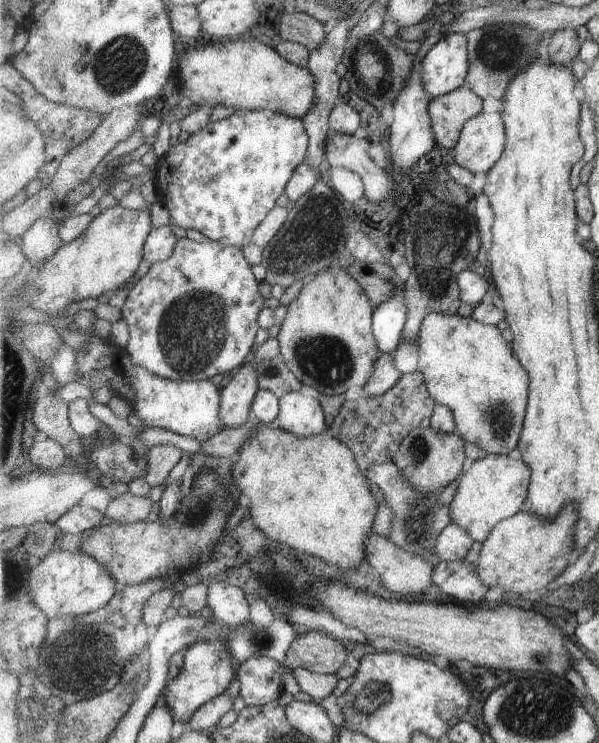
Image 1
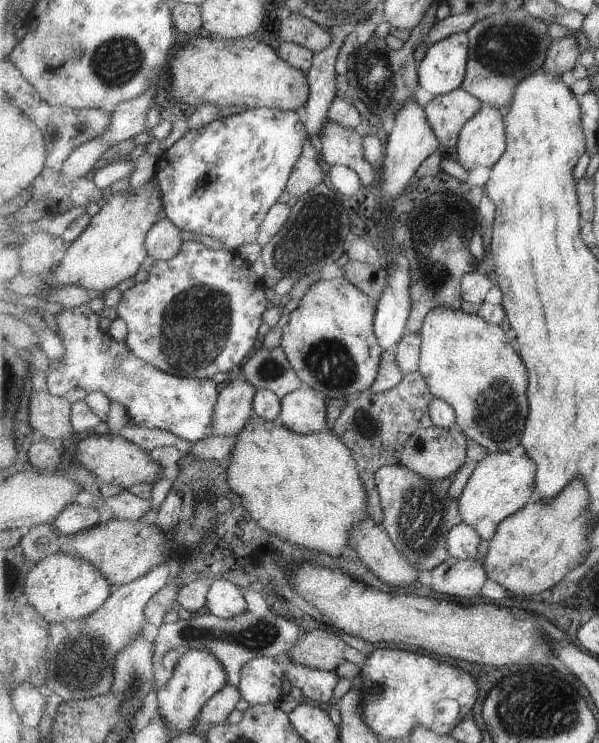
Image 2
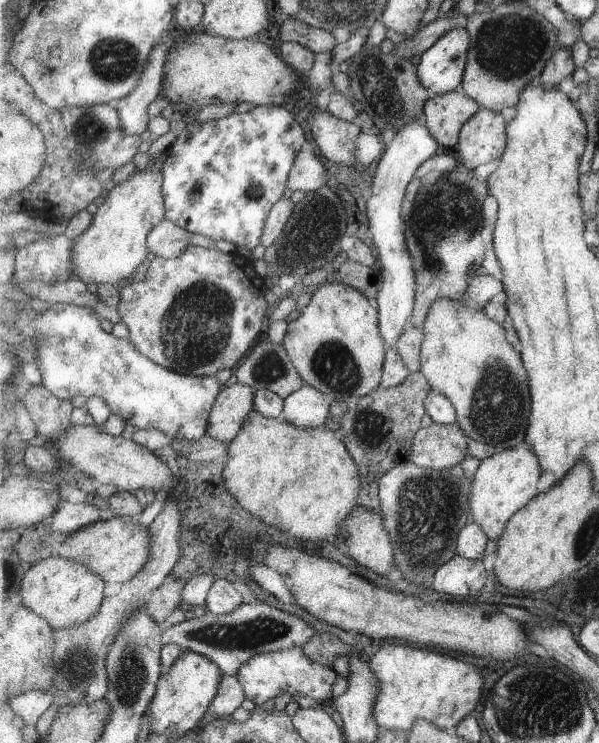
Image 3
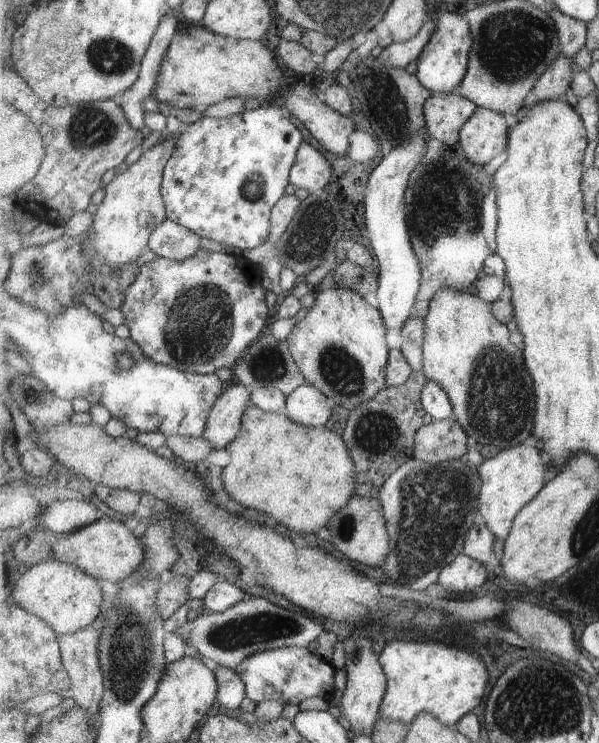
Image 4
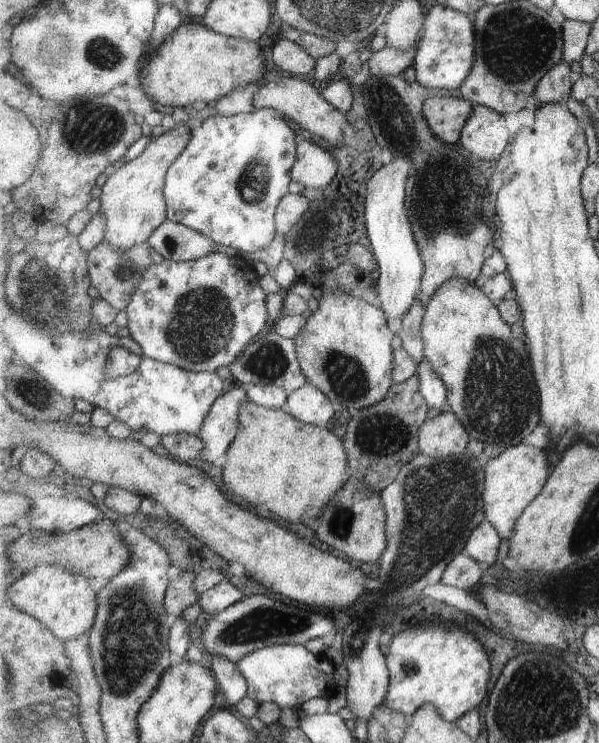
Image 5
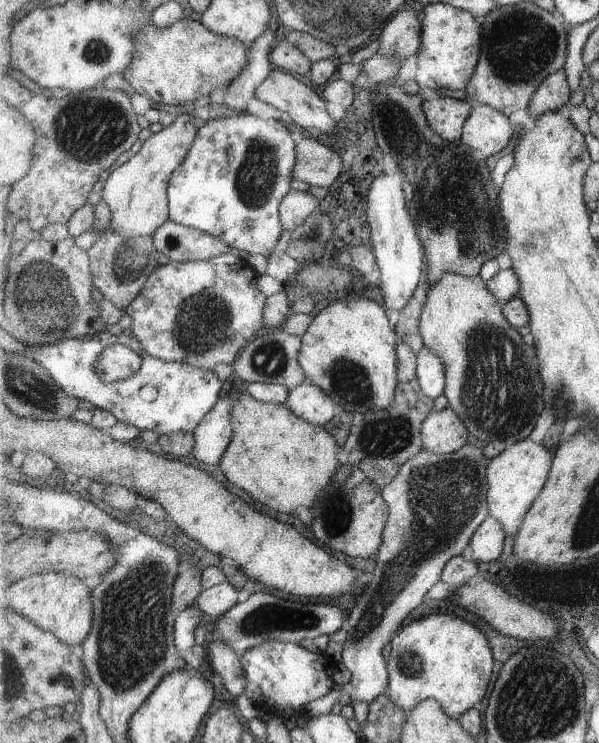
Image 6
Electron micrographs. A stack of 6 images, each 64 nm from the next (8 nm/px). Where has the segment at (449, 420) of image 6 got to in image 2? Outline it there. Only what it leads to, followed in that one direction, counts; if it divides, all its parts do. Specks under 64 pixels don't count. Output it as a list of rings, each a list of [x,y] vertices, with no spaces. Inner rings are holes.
[[[433,424],[430,427],[421,427],[414,432],[408,444],[399,453],[399,464],[417,471],[432,481],[440,481],[455,474],[469,461],[468,441],[466,434],[457,427],[443,428]]]

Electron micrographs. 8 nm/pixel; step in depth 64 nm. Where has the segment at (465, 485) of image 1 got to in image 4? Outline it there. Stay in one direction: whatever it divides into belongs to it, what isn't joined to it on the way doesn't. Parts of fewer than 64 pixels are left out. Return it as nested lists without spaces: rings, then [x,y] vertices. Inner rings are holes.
[[[514,446],[484,460],[478,469],[483,481],[478,500],[479,521],[487,523],[496,538],[506,539],[508,534],[511,534],[519,512],[533,501],[546,485],[550,477],[547,466],[543,462],[539,448]]]

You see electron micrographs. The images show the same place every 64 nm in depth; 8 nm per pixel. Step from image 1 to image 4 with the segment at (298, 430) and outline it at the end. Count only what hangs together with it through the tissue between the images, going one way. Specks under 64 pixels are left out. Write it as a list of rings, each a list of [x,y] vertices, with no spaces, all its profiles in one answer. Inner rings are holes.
[[[306,382],[286,396],[285,414],[296,423],[324,427],[334,414],[334,402],[315,385]]]

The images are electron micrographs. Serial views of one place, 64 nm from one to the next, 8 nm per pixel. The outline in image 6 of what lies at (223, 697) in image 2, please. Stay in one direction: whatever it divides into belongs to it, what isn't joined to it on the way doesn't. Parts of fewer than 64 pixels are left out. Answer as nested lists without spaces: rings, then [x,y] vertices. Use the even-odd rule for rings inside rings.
[[[216,640],[209,644],[209,665],[222,679],[226,690],[238,698],[245,694],[247,680],[243,670],[242,656],[239,656],[229,644],[223,640]]]

